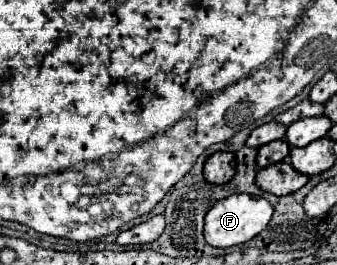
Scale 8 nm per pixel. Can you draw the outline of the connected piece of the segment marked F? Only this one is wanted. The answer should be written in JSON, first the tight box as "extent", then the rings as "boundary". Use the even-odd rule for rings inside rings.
{"extent":[205,194,273,248],"boundary":[[[233,194],[229,198],[219,200],[205,216],[205,240],[217,248],[231,248],[255,238],[269,224],[273,214],[273,206],[269,200],[247,194]]]}

